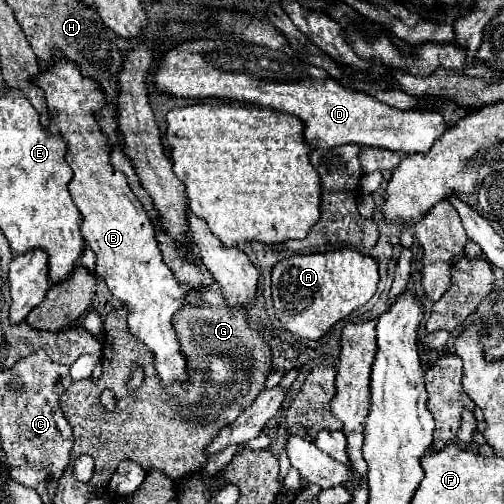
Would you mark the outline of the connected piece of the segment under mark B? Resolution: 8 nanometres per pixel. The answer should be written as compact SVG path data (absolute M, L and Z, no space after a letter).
M57 61L53 69L41 71L33 83L45 91L51 121L67 143L65 161L73 169L69 193L83 215L83 239L97 255L95 275L105 279L109 291L129 309L127 325L131 333L135 333L135 337L153 351L161 383L171 385L173 381L185 381L185 357L181 355L181 345L171 327L171 317L181 309L185 289L163 263L153 225L145 209L139 205L139 199L129 189L125 175L115 173L109 163L109 139L99 131L93 117L95 109L105 105L105 95L97 83L81 77L77 67L69 65L69 61Z

